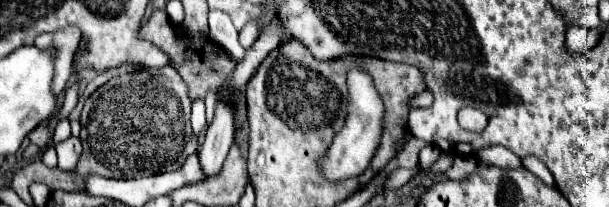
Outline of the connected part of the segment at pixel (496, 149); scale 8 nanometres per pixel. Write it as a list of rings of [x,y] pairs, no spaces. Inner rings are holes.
[[[500,145],[482,149],[480,159],[488,161],[488,163],[492,163],[496,167],[502,167],[502,169],[518,169],[518,167],[522,167],[522,161],[510,149],[504,149]]]

